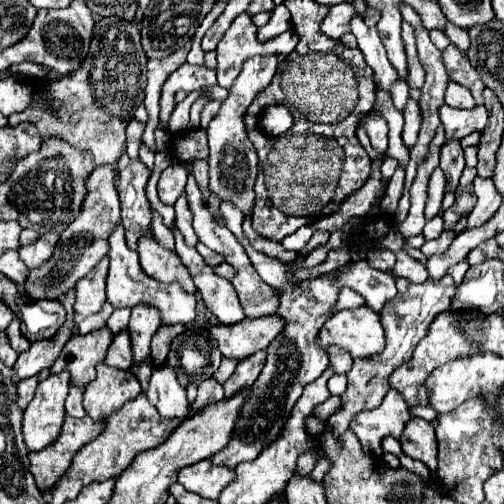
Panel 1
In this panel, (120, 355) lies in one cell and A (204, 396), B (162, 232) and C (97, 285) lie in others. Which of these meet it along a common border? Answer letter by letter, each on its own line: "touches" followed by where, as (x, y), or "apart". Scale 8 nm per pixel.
A: apart
B: apart
C: apart

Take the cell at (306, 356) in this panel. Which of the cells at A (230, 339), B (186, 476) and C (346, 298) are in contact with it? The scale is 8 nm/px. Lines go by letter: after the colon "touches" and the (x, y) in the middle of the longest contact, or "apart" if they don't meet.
A: touches (281, 332)
B: touches (221, 464)
C: touches (354, 292)

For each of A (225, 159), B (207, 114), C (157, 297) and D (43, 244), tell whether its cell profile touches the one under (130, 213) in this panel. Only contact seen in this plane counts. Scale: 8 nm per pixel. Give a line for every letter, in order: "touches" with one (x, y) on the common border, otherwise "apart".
A: apart
B: apart
C: touches (125, 237)
D: apart

